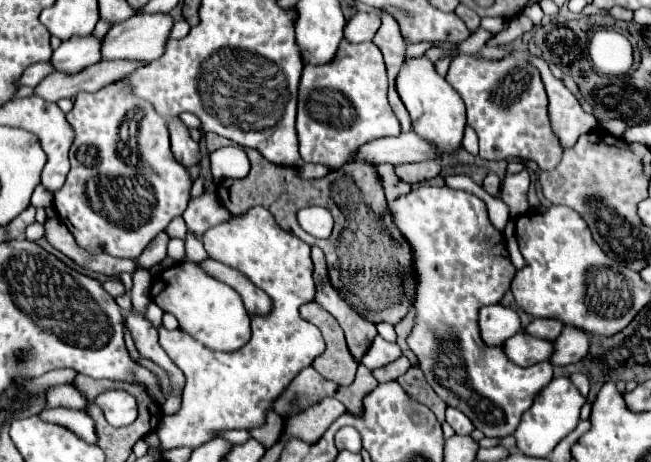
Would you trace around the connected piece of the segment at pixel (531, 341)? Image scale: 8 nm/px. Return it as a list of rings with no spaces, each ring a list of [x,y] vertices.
[[[517,332],[505,342],[503,352],[513,364],[525,368],[547,360],[553,352],[553,344],[549,340],[537,340],[537,338],[525,336],[523,332]]]

